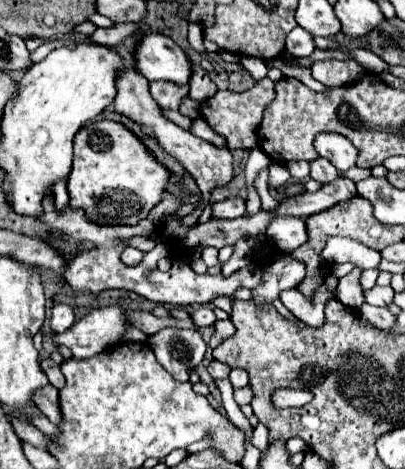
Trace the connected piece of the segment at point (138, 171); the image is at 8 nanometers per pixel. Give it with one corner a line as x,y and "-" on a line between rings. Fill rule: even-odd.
112,120
90,122
82,126
78,136
74,138
74,164
68,176
68,194
70,194
68,206
74,210
84,210
86,218
100,226
138,224
162,200
168,178
170,172
150,156
144,144
130,130
126,130
124,124

